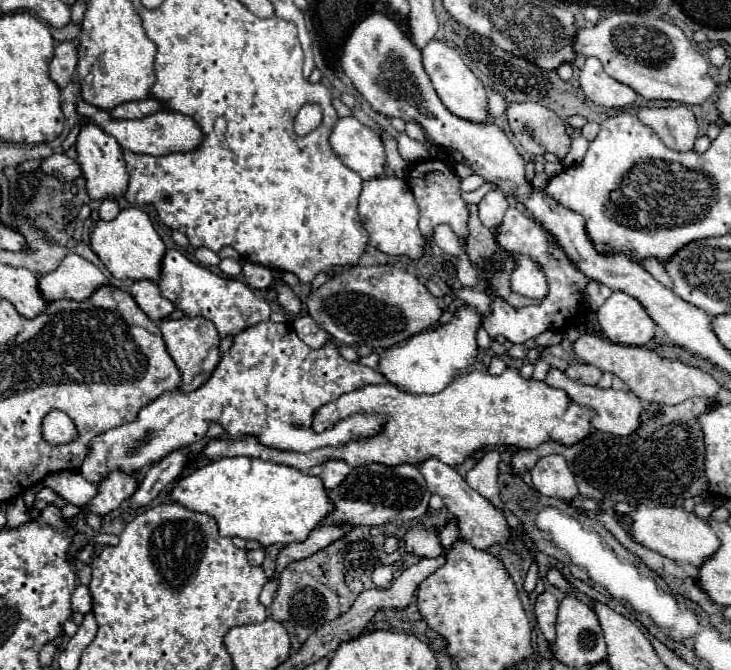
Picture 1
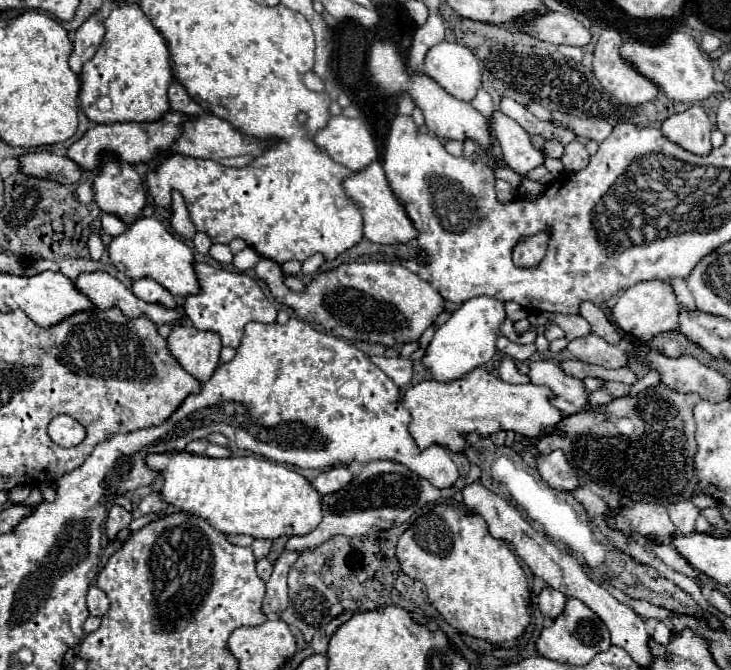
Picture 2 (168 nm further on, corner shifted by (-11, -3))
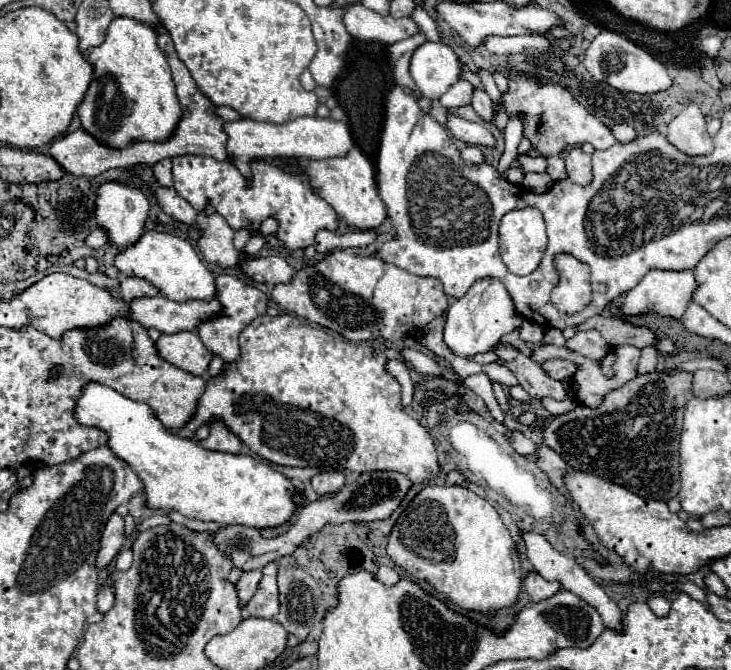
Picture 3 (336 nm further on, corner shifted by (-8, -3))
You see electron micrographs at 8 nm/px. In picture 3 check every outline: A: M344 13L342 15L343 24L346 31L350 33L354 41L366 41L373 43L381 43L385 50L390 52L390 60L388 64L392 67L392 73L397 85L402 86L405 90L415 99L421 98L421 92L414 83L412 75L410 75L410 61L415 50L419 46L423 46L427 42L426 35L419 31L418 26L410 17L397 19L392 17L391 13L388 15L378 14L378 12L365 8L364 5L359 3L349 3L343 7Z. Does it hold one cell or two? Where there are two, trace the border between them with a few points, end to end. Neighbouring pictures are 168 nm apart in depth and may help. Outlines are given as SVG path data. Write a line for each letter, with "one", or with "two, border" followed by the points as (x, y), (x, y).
A: two, border (419, 31), (402, 39), (385, 46)

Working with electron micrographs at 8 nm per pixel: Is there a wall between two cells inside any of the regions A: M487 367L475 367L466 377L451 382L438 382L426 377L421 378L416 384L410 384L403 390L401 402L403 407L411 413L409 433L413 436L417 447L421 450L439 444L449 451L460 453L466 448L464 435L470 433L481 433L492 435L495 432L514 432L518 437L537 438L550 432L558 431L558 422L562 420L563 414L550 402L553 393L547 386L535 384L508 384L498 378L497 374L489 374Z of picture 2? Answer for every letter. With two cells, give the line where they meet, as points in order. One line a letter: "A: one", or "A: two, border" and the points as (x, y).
A: one

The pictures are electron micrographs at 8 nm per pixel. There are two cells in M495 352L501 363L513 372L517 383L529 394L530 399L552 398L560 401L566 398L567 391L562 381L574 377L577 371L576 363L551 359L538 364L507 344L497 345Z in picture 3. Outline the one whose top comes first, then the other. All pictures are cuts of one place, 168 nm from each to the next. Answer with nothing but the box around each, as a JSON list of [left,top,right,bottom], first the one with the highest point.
[[495,344,567,400],[541,359,577,381]]

